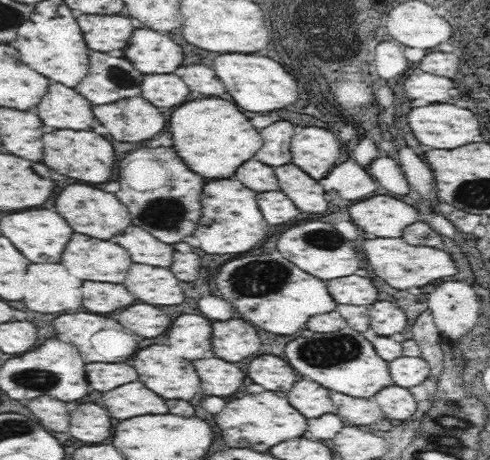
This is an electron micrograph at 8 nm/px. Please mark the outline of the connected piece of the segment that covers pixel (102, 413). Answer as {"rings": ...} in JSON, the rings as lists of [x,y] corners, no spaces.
{"rings":[[[81,404],[71,412],[71,436],[85,444],[99,444],[111,432],[111,416],[97,404]]]}

